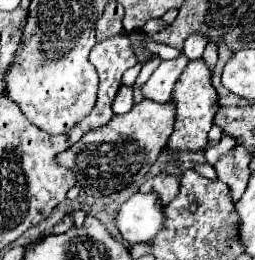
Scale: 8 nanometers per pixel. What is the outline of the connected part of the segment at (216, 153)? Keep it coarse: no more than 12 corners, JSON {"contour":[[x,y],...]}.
{"contour":[[223,135],[205,149],[205,159],[215,165],[233,145],[233,137]]}

